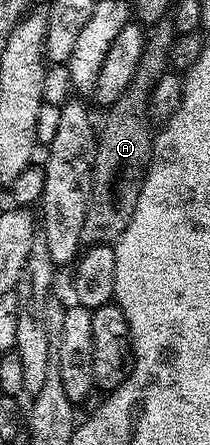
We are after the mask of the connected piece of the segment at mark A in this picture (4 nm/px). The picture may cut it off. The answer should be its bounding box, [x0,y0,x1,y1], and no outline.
[81,18,176,245]

